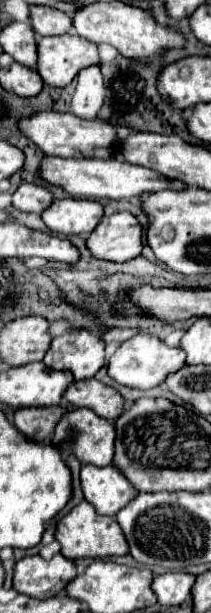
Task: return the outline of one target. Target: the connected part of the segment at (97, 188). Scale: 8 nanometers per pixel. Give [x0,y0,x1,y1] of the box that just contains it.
[38,156,186,198]

